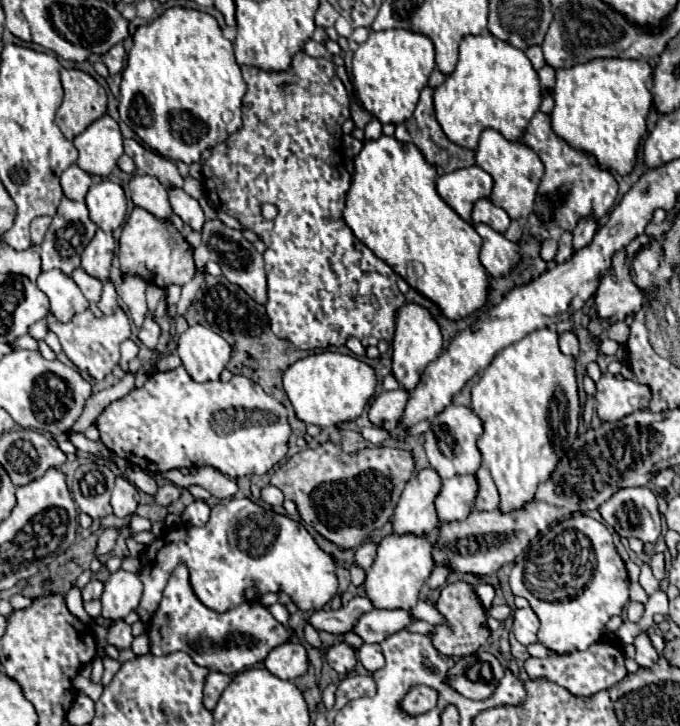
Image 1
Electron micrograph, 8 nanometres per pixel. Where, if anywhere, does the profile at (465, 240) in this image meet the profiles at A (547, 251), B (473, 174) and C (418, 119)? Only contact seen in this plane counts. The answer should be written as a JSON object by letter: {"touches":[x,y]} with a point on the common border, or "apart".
{"A":"apart","B":{"touches":[448,204]},"C":{"touches":[420,152]}}

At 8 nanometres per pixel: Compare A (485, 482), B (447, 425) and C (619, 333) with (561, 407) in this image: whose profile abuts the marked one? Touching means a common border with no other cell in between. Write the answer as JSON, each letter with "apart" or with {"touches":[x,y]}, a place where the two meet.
{"A":{"touches":[494,483]},"B":{"touches":[480,433]},"C":"apart"}

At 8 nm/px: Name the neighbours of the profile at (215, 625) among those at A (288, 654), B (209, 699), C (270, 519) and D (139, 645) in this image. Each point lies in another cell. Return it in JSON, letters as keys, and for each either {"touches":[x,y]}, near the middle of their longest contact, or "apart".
{"A":{"touches":[273,648]},"B":{"touches":[221,672]},"C":{"touches":[195,595]},"D":{"touches":[149,640]}}

